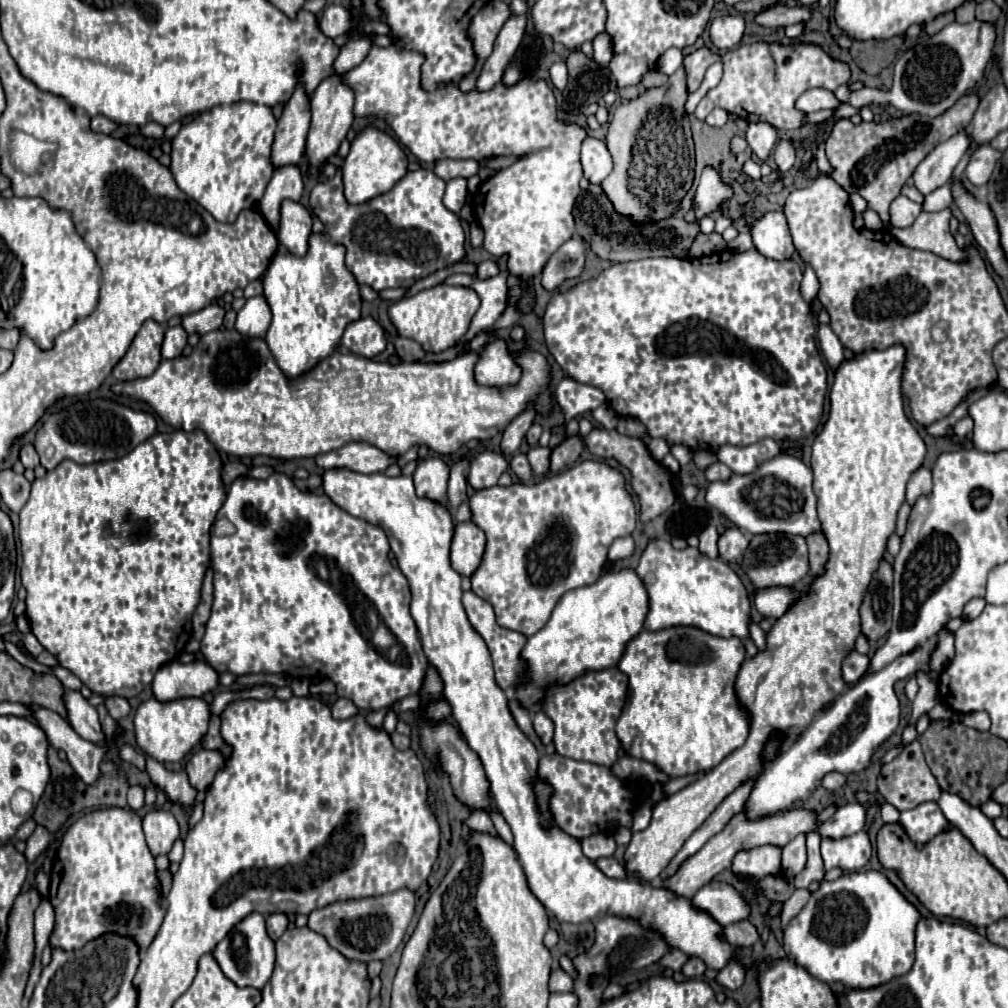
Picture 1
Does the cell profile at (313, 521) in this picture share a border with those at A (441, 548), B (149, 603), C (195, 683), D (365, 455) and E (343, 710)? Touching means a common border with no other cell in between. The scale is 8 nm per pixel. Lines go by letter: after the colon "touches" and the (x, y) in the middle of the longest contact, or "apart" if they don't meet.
A: touches (412, 617)
B: touches (209, 549)
C: touches (211, 667)
D: apart
E: touches (350, 699)

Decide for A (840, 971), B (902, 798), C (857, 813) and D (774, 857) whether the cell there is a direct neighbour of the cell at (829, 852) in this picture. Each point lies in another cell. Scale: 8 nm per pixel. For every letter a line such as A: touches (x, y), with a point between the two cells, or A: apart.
A: touches (857, 870)
B: apart
C: touches (841, 837)
D: apart

